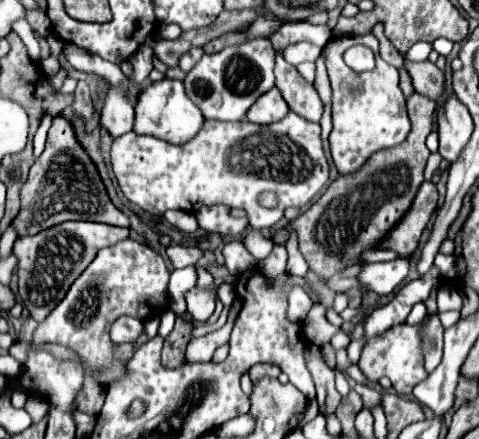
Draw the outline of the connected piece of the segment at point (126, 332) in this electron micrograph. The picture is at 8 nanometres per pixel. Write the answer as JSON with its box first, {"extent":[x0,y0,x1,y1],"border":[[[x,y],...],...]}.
{"extent":[112,316,146,344],"border":[[[120,316],[116,320],[116,324],[112,326],[112,340],[116,344],[126,344],[126,342],[136,342],[142,334],[146,332],[144,322],[138,318],[130,318],[130,316]]]}

